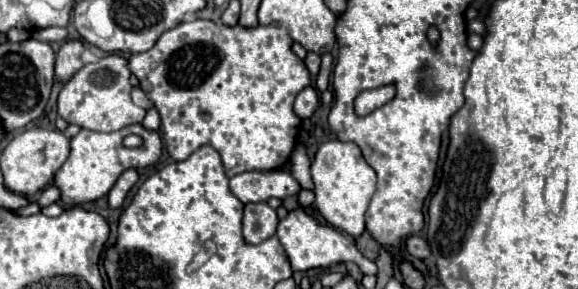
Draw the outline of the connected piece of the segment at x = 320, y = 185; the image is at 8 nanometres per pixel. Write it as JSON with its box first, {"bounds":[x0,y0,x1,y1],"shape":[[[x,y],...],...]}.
{"bounds":[311,140,375,236],"shape":[[[339,140],[321,144],[311,164],[311,178],[315,182],[315,206],[323,218],[337,230],[359,236],[365,230],[365,212],[375,192],[375,170],[365,162],[359,146]]]}

